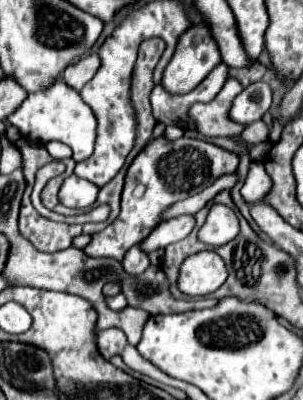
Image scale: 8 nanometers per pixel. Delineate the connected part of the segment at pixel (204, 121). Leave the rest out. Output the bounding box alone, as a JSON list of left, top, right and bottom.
[188,76,244,136]

